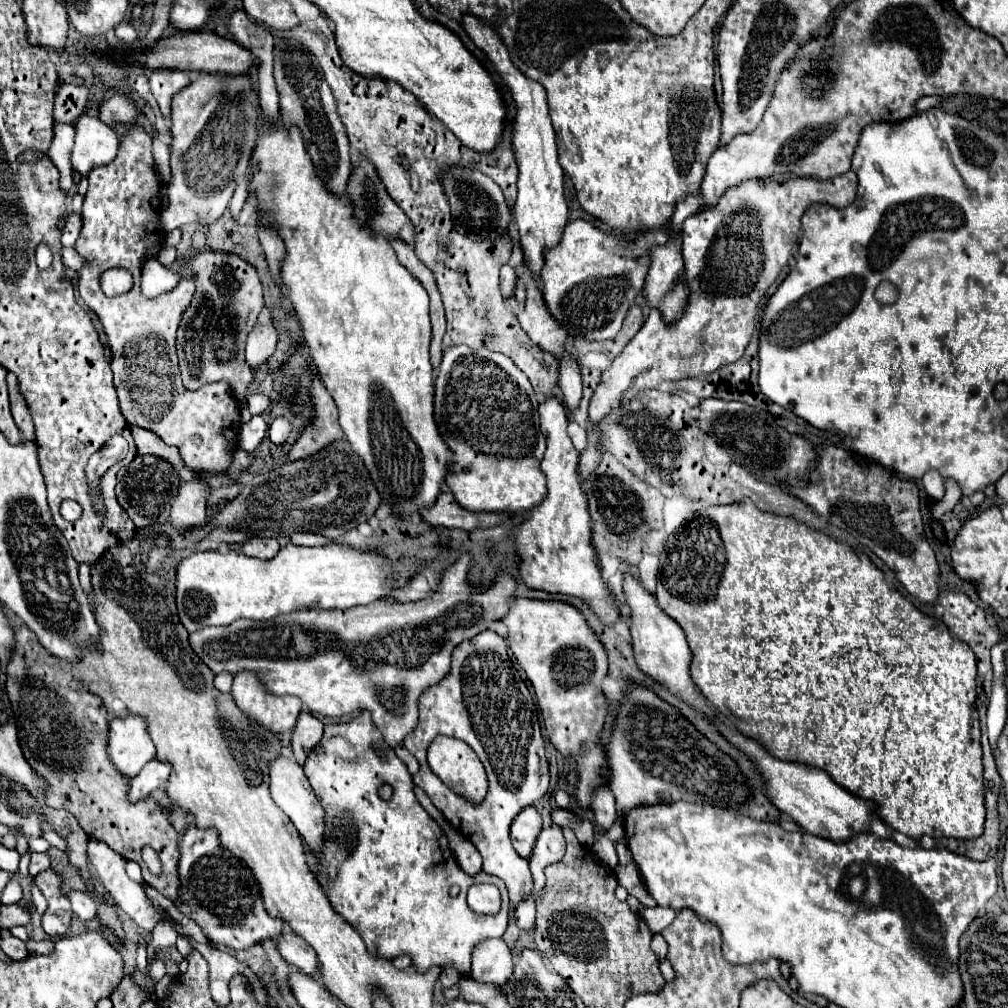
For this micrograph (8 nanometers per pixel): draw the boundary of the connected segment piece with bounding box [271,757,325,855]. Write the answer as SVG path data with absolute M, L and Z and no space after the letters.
M279 757L271 763L271 797L293 821L293 825L297 827L297 831L301 833L301 837L305 839L309 849L313 849L313 855L319 855L321 845L325 843L325 811L323 811L317 795L313 793L309 781L307 781L307 775L293 759Z

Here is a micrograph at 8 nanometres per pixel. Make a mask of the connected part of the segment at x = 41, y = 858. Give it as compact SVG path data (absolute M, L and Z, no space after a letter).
M31 853L31 865L29 865L31 877L35 877L37 873L41 873L49 867L51 867L51 859L49 859L47 853Z

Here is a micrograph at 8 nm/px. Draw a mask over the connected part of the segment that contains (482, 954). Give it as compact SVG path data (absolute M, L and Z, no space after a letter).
M503 939L481 941L473 949L469 977L477 983L505 985L513 973L513 957Z

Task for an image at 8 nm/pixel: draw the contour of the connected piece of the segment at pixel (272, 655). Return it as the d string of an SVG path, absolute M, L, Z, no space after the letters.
M463 555L455 565L451 565L439 583L439 593L417 603L397 603L397 601L375 601L373 605L359 605L351 609L309 609L293 611L269 621L249 621L239 619L227 627L205 627L191 633L189 641L193 651L213 669L213 673L229 671L239 673L243 669L257 671L267 689L275 695L295 695L303 701L305 709L321 713L327 717L343 717L367 709L373 723L385 737L389 747L397 747L403 739L417 727L419 721L419 695L437 685L451 667L453 649L481 631L491 621L501 619L509 605L515 601L515 581L509 575L499 575L497 583L487 591L479 593L469 585L467 571L471 565L471 555Z

